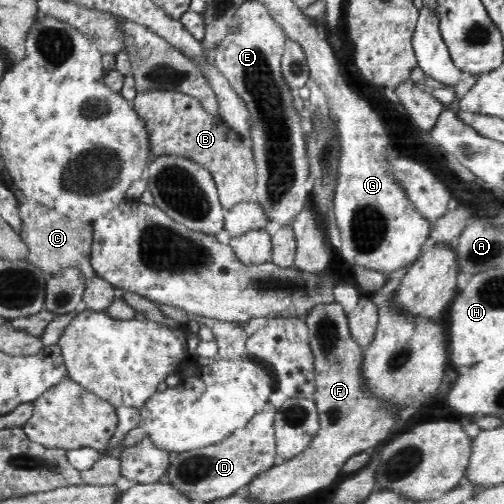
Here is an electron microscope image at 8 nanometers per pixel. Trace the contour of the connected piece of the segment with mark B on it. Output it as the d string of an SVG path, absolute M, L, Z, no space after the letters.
M176 91L137 92L133 107L149 134L151 154L184 155L213 174L220 204L225 210L244 201L256 201L257 166L250 138L234 132L218 116L208 114L201 102Z

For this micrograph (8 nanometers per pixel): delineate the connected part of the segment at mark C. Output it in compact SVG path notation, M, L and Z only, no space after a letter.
M32 199L20 201L19 215L22 219L22 229L19 235L24 243L28 244L30 254L28 254L27 260L34 266L41 268L49 276L56 275L68 267L79 268L83 272L86 281L96 276L90 262L92 222L68 217Z

